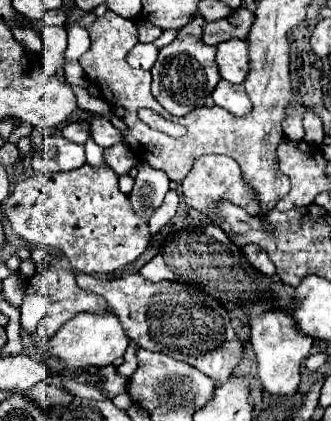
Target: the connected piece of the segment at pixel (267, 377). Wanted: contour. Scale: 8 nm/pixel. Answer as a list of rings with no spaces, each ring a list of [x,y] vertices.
[[[267,312],[263,318],[255,318],[255,322],[251,322],[251,346],[257,356],[257,370],[265,390],[275,396],[293,396],[299,388],[301,364],[311,352],[313,338],[295,334],[295,328],[291,328],[291,318],[287,318],[287,314]]]

